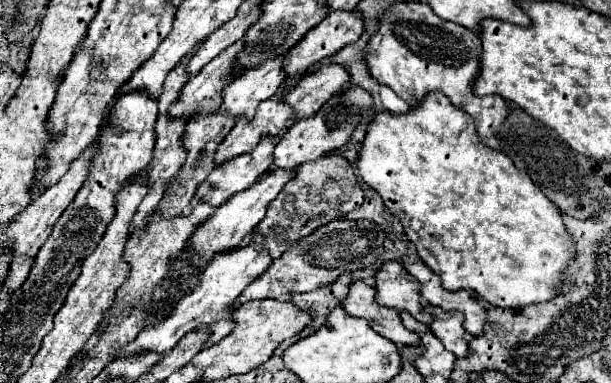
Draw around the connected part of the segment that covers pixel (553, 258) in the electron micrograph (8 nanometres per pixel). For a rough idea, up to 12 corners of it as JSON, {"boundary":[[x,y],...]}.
{"boundary":[[439,90],[357,168],[443,288],[567,288],[561,212]]}

